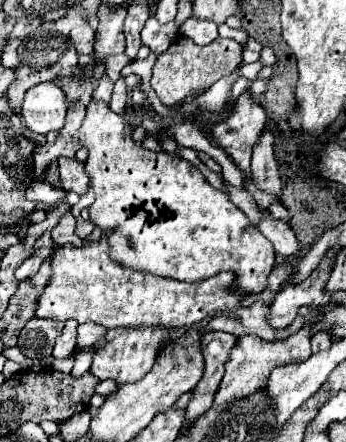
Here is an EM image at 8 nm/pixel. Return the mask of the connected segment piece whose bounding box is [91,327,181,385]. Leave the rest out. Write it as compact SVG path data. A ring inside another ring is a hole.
M155 327L155 329L139 329L139 331L125 331L121 333L119 337L115 337L113 341L105 343L93 357L93 365L91 365L91 371L99 377L99 379L113 379L117 381L119 385L123 383L135 383L139 381L151 367L153 367L153 361L157 357L157 347L163 339L171 341L175 337L179 337L181 333L177 331L171 331L171 329L161 329L161 327Z

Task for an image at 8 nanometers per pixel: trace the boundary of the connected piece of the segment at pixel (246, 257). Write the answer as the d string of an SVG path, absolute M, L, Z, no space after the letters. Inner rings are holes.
M91 99L87 105L85 119L79 127L79 139L89 151L85 169L95 191L95 203L89 207L89 215L91 221L109 235L111 257L125 267L173 277L179 281L201 281L219 271L233 271L241 291L263 291L275 265L271 241L263 237L261 231L249 223L247 215L237 209L223 191L215 189L195 165L173 153L149 151L141 147L133 141L131 131L131 127L125 127L123 117L115 115L107 103L97 99Z

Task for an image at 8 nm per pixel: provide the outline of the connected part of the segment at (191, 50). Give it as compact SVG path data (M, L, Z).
M181 35L179 39L175 39L171 43L171 47L165 53L161 53L157 57L155 67L153 67L151 87L153 87L153 91L157 93L157 97L161 99L163 105L173 105L173 103L181 101L183 97L187 97L193 89L195 91L209 89L217 79L235 71L239 61L241 61L241 51L243 51L241 45L233 39L217 37L209 45L199 47L199 45L193 43L193 39Z

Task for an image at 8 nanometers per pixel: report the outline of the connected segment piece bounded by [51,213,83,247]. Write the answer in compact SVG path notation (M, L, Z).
M71 213L61 217L59 225L51 231L51 237L53 237L53 243L57 247L63 247L67 243L71 243L71 245L83 245L83 239L77 237L77 233L75 233L75 217Z

